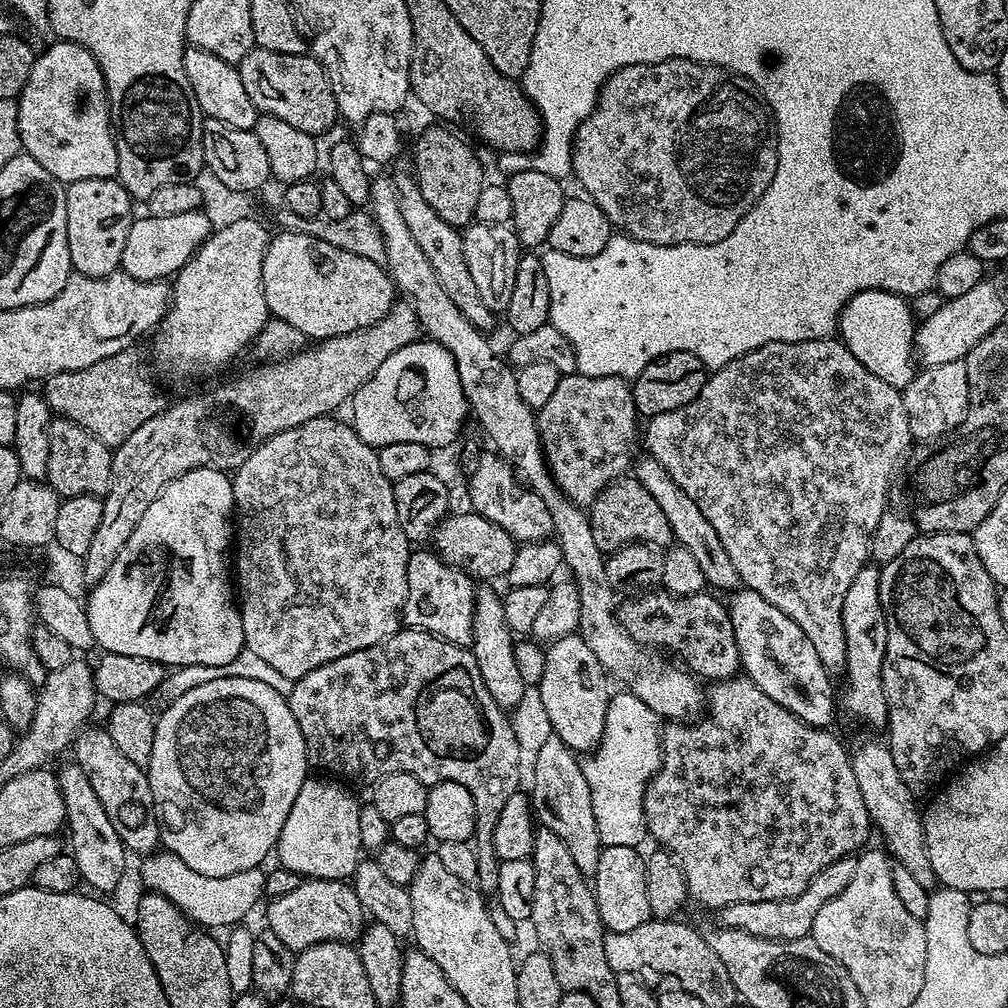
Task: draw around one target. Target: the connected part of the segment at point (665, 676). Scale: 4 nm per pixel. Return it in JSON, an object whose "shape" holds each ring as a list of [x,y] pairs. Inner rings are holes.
{"shape":[[[373,179],[370,211],[384,239],[386,271],[392,277],[395,291],[399,295],[401,292],[404,295],[401,297],[411,304],[420,320],[423,335],[427,339],[438,341],[454,358],[471,415],[474,420],[476,416],[477,422],[484,427],[485,434],[492,439],[491,447],[507,461],[516,480],[524,488],[538,494],[547,510],[550,510],[554,539],[564,555],[563,567],[572,571],[570,579],[578,590],[578,635],[584,639],[586,646],[590,646],[590,650],[594,650],[594,658],[598,658],[605,673],[612,678],[617,676],[627,691],[642,698],[642,702],[646,702],[646,706],[654,710],[657,718],[668,722],[691,721],[697,715],[695,712],[705,707],[705,689],[701,681],[683,667],[671,668],[668,664],[656,664],[653,668],[644,668],[645,649],[634,638],[630,638],[616,620],[614,600],[612,604],[614,589],[606,578],[606,556],[600,551],[598,542],[594,542],[588,513],[581,505],[566,498],[564,491],[556,485],[552,471],[548,468],[548,459],[544,457],[544,447],[536,425],[536,412],[526,406],[526,402],[522,402],[518,395],[513,365],[503,355],[496,356],[491,342],[484,337],[487,335],[474,327],[466,314],[462,314],[462,310],[458,310],[458,306],[450,302],[446,290],[442,290],[434,274],[434,266],[430,266],[422,250],[418,250],[414,236],[407,229],[406,222],[402,222],[400,200],[396,196],[396,185],[391,179]]]}

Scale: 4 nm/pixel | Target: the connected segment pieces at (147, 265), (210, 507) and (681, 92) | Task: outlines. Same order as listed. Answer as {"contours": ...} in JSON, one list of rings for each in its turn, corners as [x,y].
{"contours":[[[[203,210],[186,214],[169,214],[166,218],[141,215],[133,219],[130,234],[126,234],[126,250],[122,250],[120,268],[130,278],[139,280],[163,280],[175,277],[180,267],[200,248],[213,231]]],[[[199,468],[198,470],[190,470],[186,474],[182,474],[178,479],[171,480],[167,486],[158,494],[158,498],[154,498],[154,502],[150,502],[150,506],[146,510],[146,514],[142,514],[142,518],[138,522],[138,526],[134,526],[134,534],[130,534],[130,538],[126,542],[126,546],[118,554],[118,558],[114,558],[114,562],[106,574],[102,577],[97,584],[91,585],[90,591],[92,592],[86,596],[86,611],[88,614],[88,622],[90,630],[92,631],[92,639],[97,645],[101,644],[101,649],[104,652],[113,652],[114,654],[134,654],[134,658],[150,658],[156,660],[159,664],[165,666],[183,666],[186,664],[201,664],[202,666],[226,666],[230,662],[234,662],[234,658],[238,658],[238,654],[244,651],[244,635],[242,634],[242,618],[240,617],[240,610],[237,601],[234,599],[234,584],[230,579],[230,564],[224,561],[224,551],[229,551],[230,548],[230,517],[233,515],[234,505],[232,502],[232,482],[227,472],[219,472],[213,468]]],[[[663,60],[657,64],[626,66],[604,81],[591,114],[581,122],[572,137],[572,176],[588,191],[585,192],[587,199],[593,200],[602,210],[602,214],[606,214],[613,229],[620,231],[621,228],[624,231],[621,233],[627,234],[631,239],[658,246],[717,244],[734,230],[734,226],[738,226],[738,222],[742,222],[742,218],[756,205],[758,198],[762,198],[776,169],[775,155],[770,154],[774,144],[774,121],[768,105],[755,91],[749,90],[735,79],[728,79],[732,78],[725,69],[711,64],[699,64],[693,60]]]]}

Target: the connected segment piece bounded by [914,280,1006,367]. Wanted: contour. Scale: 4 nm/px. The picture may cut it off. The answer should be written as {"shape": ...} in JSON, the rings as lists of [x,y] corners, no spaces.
{"shape":[[[990,280],[980,281],[978,286],[968,290],[958,298],[947,300],[937,313],[921,321],[914,337],[917,357],[922,358],[925,367],[944,365],[967,356],[968,352],[986,336],[1003,323],[1006,304],[997,288]]]}

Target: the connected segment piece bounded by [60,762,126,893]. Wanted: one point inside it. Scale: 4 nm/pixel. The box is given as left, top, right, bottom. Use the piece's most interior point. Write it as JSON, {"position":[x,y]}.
{"position":[96,847]}

